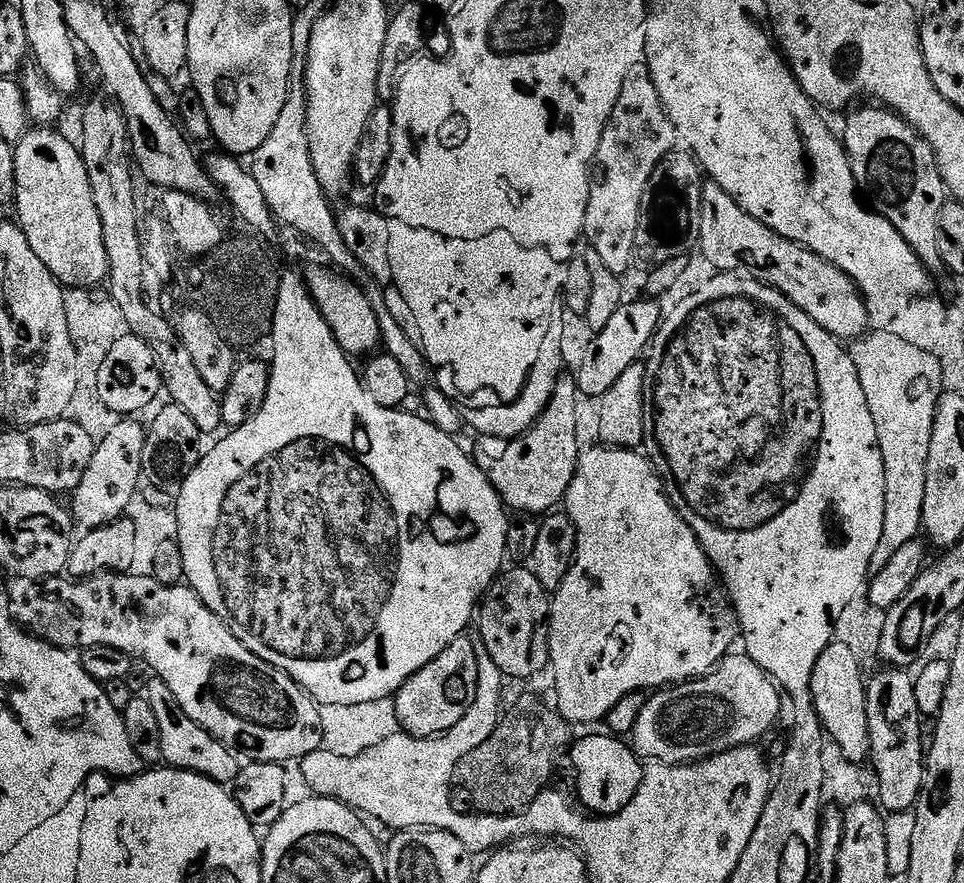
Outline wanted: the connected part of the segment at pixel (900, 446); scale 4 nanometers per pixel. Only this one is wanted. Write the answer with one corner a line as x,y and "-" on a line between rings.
895,331
875,332
851,341
852,361
858,370
862,390
866,394
866,406
874,414
874,426
878,430
878,446
882,450
882,462
886,470
886,514
882,518
882,539
870,558
870,573
881,571
886,562
906,542
917,539
923,529
923,503
926,495
926,462
929,457
931,430
934,429
936,408
942,395
943,374
940,364
930,353
912,346

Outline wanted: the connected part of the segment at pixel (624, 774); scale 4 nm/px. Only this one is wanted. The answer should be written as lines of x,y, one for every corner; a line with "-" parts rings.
611,734
603,735
588,736
585,740
578,741
572,748
572,764
576,767
576,792
581,800
579,803
589,813
613,816
632,801
634,794
638,794
645,765
623,739

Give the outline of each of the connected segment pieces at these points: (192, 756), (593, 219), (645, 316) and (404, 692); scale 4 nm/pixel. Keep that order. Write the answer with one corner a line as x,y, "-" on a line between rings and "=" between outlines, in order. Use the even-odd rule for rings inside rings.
152,678
148,684
148,692
146,691
146,699
150,702
154,715
158,717
158,731
162,734
162,754
165,765
181,768
187,772
196,772
199,776
205,776
225,786
235,781
242,767
241,761
236,761
237,753
220,740
215,740
201,724
187,716
178,698
174,698
174,690
170,690
166,682
=
647,74
629,75
628,80
622,86
618,94
618,102
614,102
614,110
604,127
602,138
598,142
596,158
590,173
588,185
588,205
586,206
586,218
584,219
583,239
588,239
590,247
596,251
600,264
605,268
605,273
613,277
623,277
623,272
632,264
632,255
637,255
638,245
638,218
642,206
642,194
646,190
646,182
650,182
650,174
658,166
658,162
664,160
666,153
677,147
678,137
676,127
666,114
662,106
662,100
658,98
658,92
654,90
652,77
=
643,298
644,300
632,300
621,303
620,309
610,318
601,332
595,333
588,344
588,349
584,352
584,357
580,360
580,369
574,373
576,387
579,395
593,396
599,398
630,370
632,364
637,363
647,353
652,337
656,335
657,328
662,323
662,311
655,299
-
629,303
629,304
628,304
=
467,635
459,636
438,658
418,670
396,693
397,722
409,736
432,737
457,726
478,690
478,654

